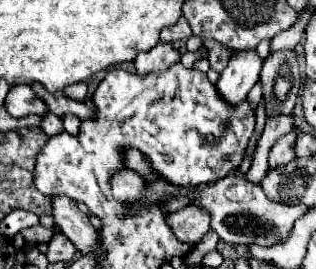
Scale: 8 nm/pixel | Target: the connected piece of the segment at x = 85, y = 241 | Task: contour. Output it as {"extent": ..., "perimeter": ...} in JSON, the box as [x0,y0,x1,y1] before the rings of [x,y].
{"extent":[51,195,97,251],"perimeter":[[[55,195],[51,203],[55,223],[63,229],[63,235],[69,237],[77,251],[93,251],[93,243],[97,243],[97,229],[91,225],[89,215],[83,213],[67,195]]]}

